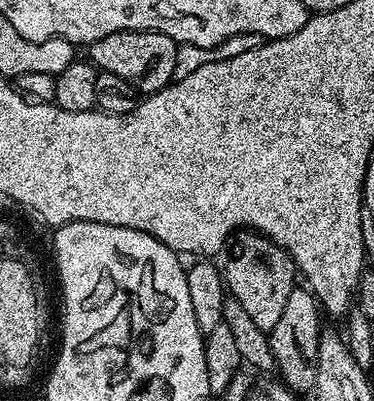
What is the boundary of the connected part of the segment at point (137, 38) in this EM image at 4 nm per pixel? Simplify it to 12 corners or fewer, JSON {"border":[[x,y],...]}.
{"border":[[118,31],[87,44],[93,67],[137,92],[173,82],[177,43]]}

